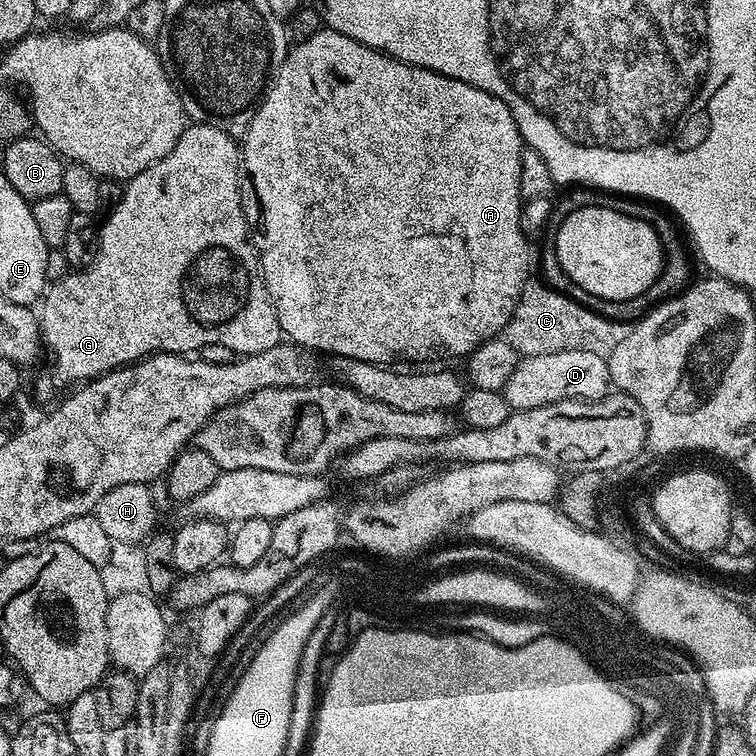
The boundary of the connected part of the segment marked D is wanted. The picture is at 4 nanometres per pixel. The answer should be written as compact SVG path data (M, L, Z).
M559 351L556 354L542 354L541 356L525 356L520 365L510 374L510 380L504 386L504 398L509 409L537 408L563 400L600 400L609 395L610 381L608 379L607 359L598 354L587 351Z

